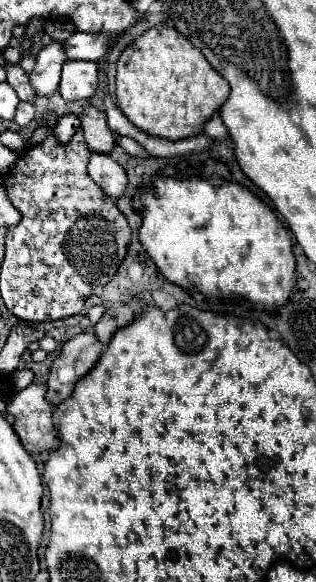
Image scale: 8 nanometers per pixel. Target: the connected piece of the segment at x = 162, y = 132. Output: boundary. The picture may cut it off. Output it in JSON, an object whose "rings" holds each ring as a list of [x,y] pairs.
{"rings":[[[158,24],[122,50],[116,64],[116,100],[126,118],[148,134],[180,140],[200,134],[200,126],[228,98],[228,82],[172,26]]]}

